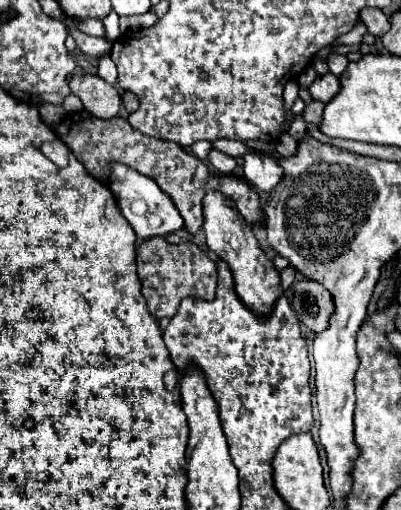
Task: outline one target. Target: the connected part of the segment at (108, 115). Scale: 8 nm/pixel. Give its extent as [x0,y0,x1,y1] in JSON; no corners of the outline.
[70,75,120,119]

